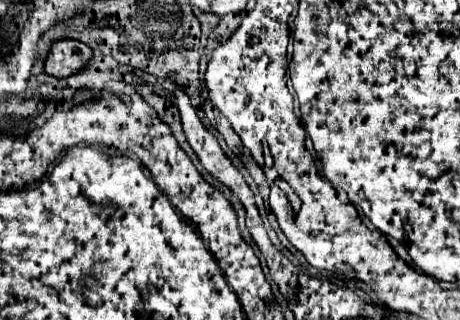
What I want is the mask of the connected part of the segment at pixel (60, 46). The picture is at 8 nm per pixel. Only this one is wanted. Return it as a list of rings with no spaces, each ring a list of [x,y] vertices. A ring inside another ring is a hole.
[[[60,39],[52,43],[44,69],[52,77],[66,79],[74,75],[76,71],[80,71],[88,63],[90,57],[92,57],[92,51],[84,43],[74,39]]]

